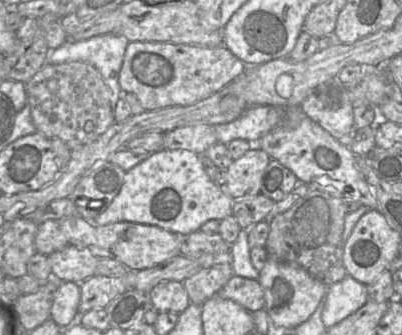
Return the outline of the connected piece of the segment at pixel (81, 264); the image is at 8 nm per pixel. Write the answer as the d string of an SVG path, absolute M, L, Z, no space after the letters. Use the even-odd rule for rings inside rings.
M68 245L48 256L56 281L82 283L96 274L98 258L88 248Z

